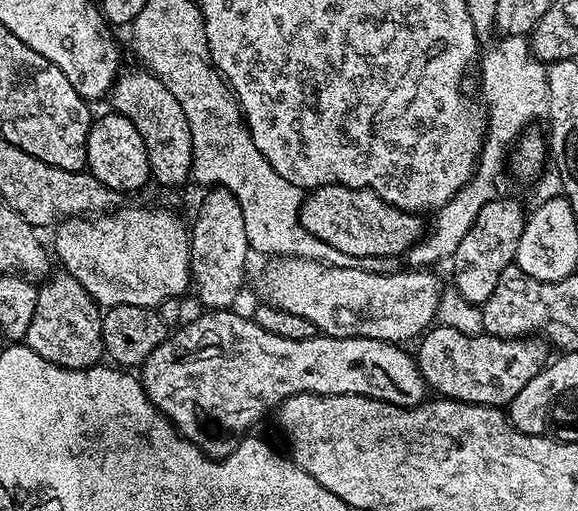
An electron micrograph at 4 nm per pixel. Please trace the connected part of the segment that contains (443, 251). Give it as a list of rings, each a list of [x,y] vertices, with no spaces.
[[[501,36],[499,38],[500,42],[497,45],[492,45],[489,47],[488,50],[483,50],[482,56],[479,58],[478,61],[478,69],[480,65],[480,85],[484,88],[484,105],[483,108],[486,110],[486,132],[484,134],[484,145],[480,148],[480,159],[476,167],[476,172],[472,174],[472,178],[468,180],[468,184],[461,187],[460,190],[454,196],[449,199],[449,201],[444,204],[435,214],[436,217],[436,226],[429,228],[427,232],[425,232],[424,236],[420,238],[419,241],[416,242],[415,245],[412,246],[411,249],[408,250],[406,254],[406,260],[409,262],[407,263],[409,266],[412,267],[432,267],[432,264],[435,261],[444,261],[447,262],[452,256],[455,255],[455,251],[458,248],[458,243],[461,243],[463,236],[466,235],[468,231],[470,231],[471,225],[475,221],[475,217],[478,215],[479,211],[482,210],[482,207],[485,207],[488,201],[491,201],[492,198],[497,196],[498,191],[496,191],[496,180],[500,177],[500,172],[505,171],[506,169],[506,162],[509,160],[509,154],[512,152],[514,146],[518,141],[520,141],[522,134],[524,132],[523,129],[527,127],[528,124],[531,123],[535,117],[543,118],[548,111],[548,88],[546,87],[546,75],[548,74],[548,70],[546,68],[545,62],[536,60],[535,57],[532,56],[532,46],[530,44],[529,38],[527,36],[522,37],[505,37]]]

